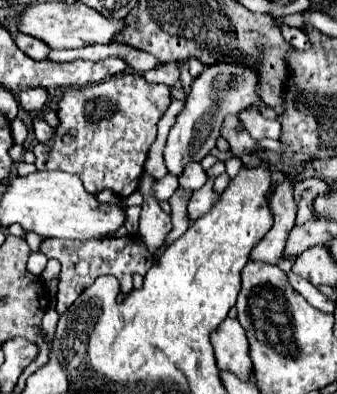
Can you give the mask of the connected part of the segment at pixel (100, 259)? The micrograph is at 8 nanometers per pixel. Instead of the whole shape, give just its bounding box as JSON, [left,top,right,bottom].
[41,236,155,314]

